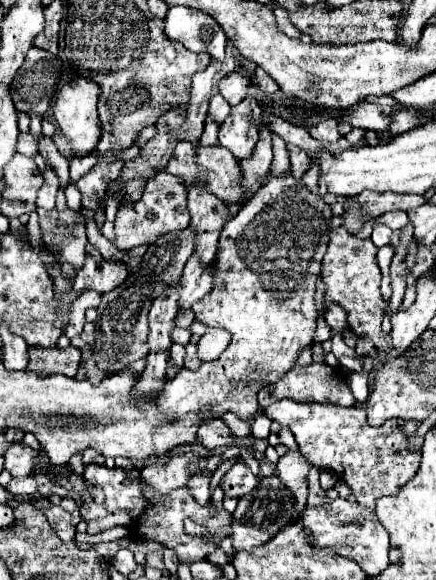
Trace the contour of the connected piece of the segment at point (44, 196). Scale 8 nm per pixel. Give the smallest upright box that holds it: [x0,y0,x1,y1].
[38,166,60,210]

